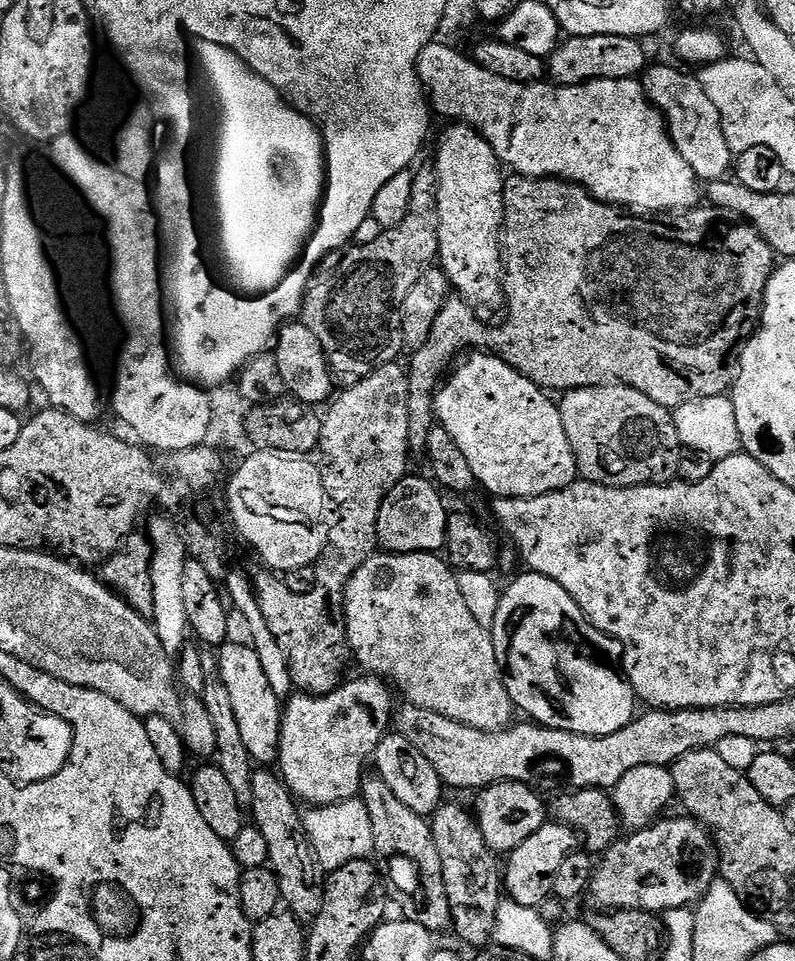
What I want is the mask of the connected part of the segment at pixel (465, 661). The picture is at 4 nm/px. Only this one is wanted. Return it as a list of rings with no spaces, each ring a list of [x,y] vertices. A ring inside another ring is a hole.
[[[381,551],[379,554],[369,556],[368,561],[352,576],[352,581],[348,583],[348,595],[344,598],[344,618],[348,621],[348,646],[354,660],[357,660],[365,668],[363,670],[365,673],[383,678],[389,685],[394,686],[399,695],[401,692],[405,696],[403,699],[407,703],[426,710],[434,710],[434,714],[442,714],[446,718],[457,720],[466,726],[474,726],[478,730],[498,732],[513,723],[514,705],[504,685],[504,669],[501,668],[496,657],[491,631],[483,628],[478,622],[478,618],[474,618],[474,614],[470,614],[470,609],[466,607],[466,602],[462,598],[462,590],[458,590],[456,577],[457,573],[454,571],[453,565],[443,555],[435,552]]]

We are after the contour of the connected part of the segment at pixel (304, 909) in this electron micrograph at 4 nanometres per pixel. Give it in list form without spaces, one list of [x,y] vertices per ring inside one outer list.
[[[260,766],[253,771],[250,782],[250,820],[269,844],[268,864],[278,878],[283,907],[297,916],[301,922],[318,918],[324,901],[326,873],[316,860],[298,801],[283,779],[275,771]]]

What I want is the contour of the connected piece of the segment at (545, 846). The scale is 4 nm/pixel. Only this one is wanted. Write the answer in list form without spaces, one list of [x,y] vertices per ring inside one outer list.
[[[546,822],[522,846],[518,846],[513,852],[507,853],[506,863],[502,868],[502,884],[507,895],[518,906],[530,906],[540,908],[547,900],[550,900],[554,890],[554,874],[558,874],[558,866],[562,866],[562,858],[566,858],[571,852],[577,851],[578,834],[563,822]]]

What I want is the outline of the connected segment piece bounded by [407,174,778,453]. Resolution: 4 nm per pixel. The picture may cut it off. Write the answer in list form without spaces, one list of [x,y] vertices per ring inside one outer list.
[[[515,174],[509,175],[504,181],[502,240],[507,245],[506,255],[502,260],[502,300],[505,305],[508,303],[508,317],[505,318],[504,325],[501,328],[487,328],[486,325],[480,324],[479,318],[476,317],[479,316],[477,309],[473,308],[467,300],[463,300],[460,295],[452,294],[449,295],[446,306],[442,306],[442,314],[438,314],[438,319],[430,329],[430,338],[426,346],[417,348],[411,353],[412,364],[407,365],[408,414],[410,416],[408,447],[413,453],[423,453],[427,449],[428,435],[437,423],[434,397],[438,391],[438,382],[449,375],[450,369],[457,363],[461,353],[473,346],[479,346],[502,357],[510,367],[518,370],[526,378],[530,378],[530,382],[534,382],[538,387],[552,394],[563,394],[571,392],[573,388],[593,388],[599,384],[615,382],[629,384],[634,390],[646,394],[646,398],[654,398],[658,406],[669,410],[675,410],[685,400],[725,395],[736,383],[736,376],[740,372],[740,353],[743,352],[745,344],[752,339],[752,334],[760,323],[760,314],[764,306],[764,291],[768,289],[768,283],[778,264],[772,247],[764,241],[762,234],[758,234],[756,227],[747,220],[736,217],[733,212],[728,212],[725,208],[697,206],[676,210],[671,214],[661,215],[659,218],[645,218],[643,215],[605,204],[604,201],[591,196],[581,184],[571,184],[568,180],[555,178],[535,180],[533,176]]]

